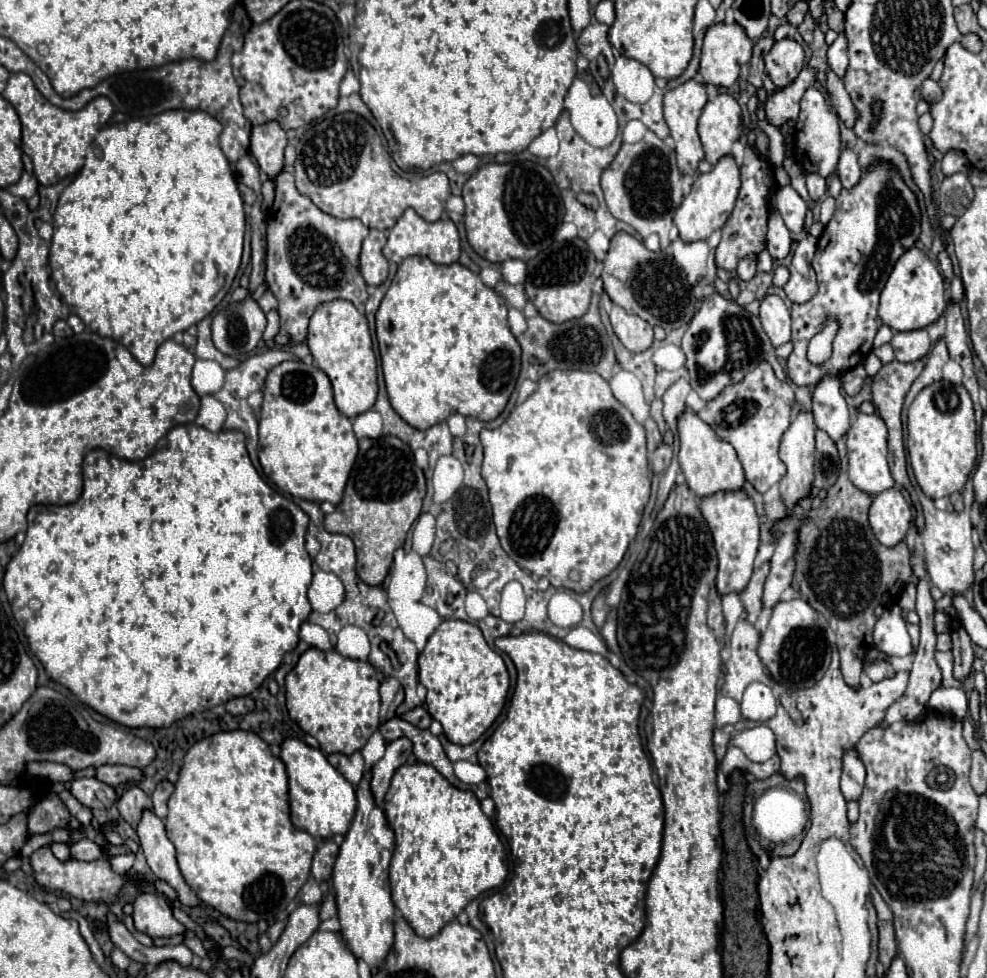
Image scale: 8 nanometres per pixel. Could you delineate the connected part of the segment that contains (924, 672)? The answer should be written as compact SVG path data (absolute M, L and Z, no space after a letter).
M919 550L911 552L911 566L913 566L913 574L917 576L919 584L917 584L917 604L915 604L915 612L919 616L919 630L921 630L921 640L919 640L919 648L913 656L913 668L909 672L909 684L905 694L901 696L899 704L901 704L901 714L907 722L913 722L927 706L927 700L931 696L933 690L937 690L941 686L941 670L935 662L935 642L937 642L937 634L935 634L935 600L931 596L929 590L929 580L927 580L927 572L925 572L925 558Z

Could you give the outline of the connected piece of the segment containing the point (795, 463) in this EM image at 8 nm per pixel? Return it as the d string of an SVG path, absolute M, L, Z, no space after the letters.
M803 408L801 412L797 412L791 418L791 424L787 428L787 432L783 434L781 440L781 448L779 448L779 458L785 462L787 466L787 474L781 478L779 488L781 488L781 500L785 506L793 508L797 504L797 500L805 498L811 492L813 486L813 454L815 454L815 420L813 420L813 412Z

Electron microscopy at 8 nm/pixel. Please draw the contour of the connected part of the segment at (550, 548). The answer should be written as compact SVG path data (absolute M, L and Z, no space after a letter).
M551 370L539 380L539 388L523 402L519 404L509 418L495 430L481 430L481 442L485 448L485 460L483 460L483 478L489 488L489 500L491 500L492 518L497 528L497 536L501 540L503 550L517 560L517 564L535 574L545 576L551 586L555 588L569 588L573 592L587 592L597 580L605 578L609 572L613 572L627 546L637 534L643 508L649 500L651 480L649 480L649 466L647 466L647 448L645 448L645 428L633 418L633 414L615 400L611 394L611 388L607 380L603 380L597 372L583 372L583 370Z

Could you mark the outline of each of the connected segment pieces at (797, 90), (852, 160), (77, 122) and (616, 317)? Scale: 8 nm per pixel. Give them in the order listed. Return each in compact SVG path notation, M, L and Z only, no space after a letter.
M805 66L805 68L799 72L799 76L797 76L797 80L795 80L793 84L789 84L787 88L781 88L781 90L777 90L775 94L769 96L769 100L767 100L767 104L765 104L767 120L779 128L779 126L783 126L787 120L797 118L801 96L803 96L803 92L805 92L809 86L813 86L813 82L815 82L815 68Z
M843 150L841 152L841 158L839 158L839 166L837 166L837 176L843 184L843 188L853 188L861 176L863 176L863 170L857 162L857 154L853 150Z
M23 72L9 76L3 98L9 100L19 114L21 128L23 128L21 140L25 140L21 144L21 148L25 154L31 156L33 172L35 172L39 184L43 184L43 186L57 184L59 180L75 174L83 166L83 156L85 156L91 140L97 136L97 132L109 122L109 118L115 112L114 106L111 106L109 98L105 98L105 96L97 96L83 110L77 110L77 112L61 110L61 108L49 104L43 98L43 94L35 88L33 80Z
M613 306L609 312L611 326L619 340L631 352L643 352L653 342L653 326L635 314L627 314L623 308Z

